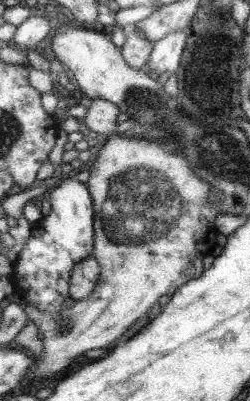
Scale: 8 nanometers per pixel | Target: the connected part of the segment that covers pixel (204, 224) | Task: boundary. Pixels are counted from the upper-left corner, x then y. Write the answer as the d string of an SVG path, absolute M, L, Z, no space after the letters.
M97 98L93 99L84 117L86 125L104 138L103 147L99 149L86 182L95 212L92 255L100 266L98 283L90 297L80 301L71 299L59 314L41 312L30 305L19 305L43 333L44 343L42 354L33 357L35 369L26 373L23 379L25 383L30 384L33 380L61 373L76 357L89 349L119 345L131 324L158 303L160 297L173 296L184 283L200 277L205 270L203 259L218 246L218 231L212 223L219 213L217 208L208 204L212 199L212 185L200 178L188 165L188 161L175 152L175 146L115 132L119 112L120 109L114 103Z

